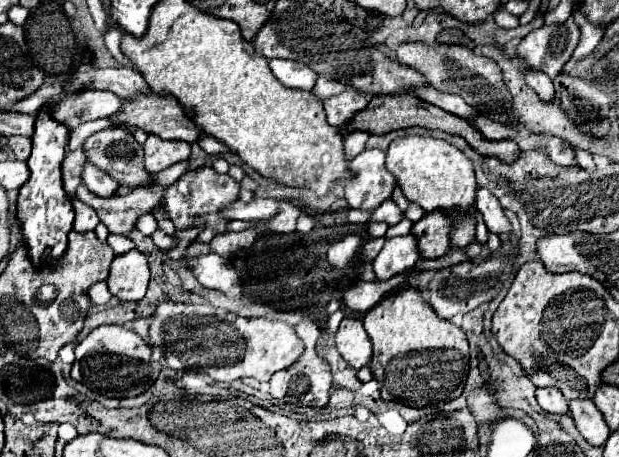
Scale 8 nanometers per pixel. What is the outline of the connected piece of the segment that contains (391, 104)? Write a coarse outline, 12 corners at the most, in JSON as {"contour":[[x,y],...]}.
{"contour":[[376,95],[348,127],[384,135],[406,127],[464,137],[508,163],[514,141],[486,141],[466,119],[414,95]]}

